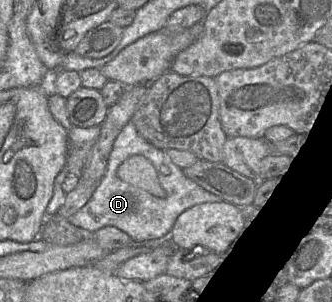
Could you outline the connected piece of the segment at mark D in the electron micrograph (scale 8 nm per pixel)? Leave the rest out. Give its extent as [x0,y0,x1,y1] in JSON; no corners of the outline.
[67,121,222,241]

